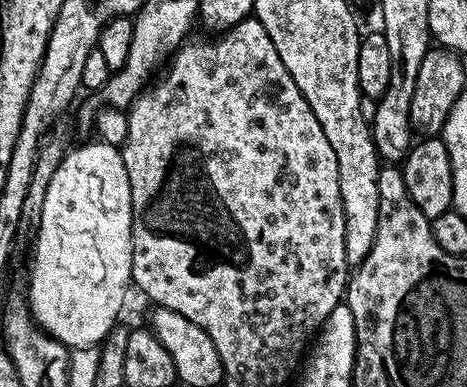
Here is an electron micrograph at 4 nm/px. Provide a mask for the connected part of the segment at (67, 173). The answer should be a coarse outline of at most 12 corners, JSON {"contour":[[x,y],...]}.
{"contour":[[114,144],[49,182],[25,299],[68,350],[102,345],[132,287]]}

